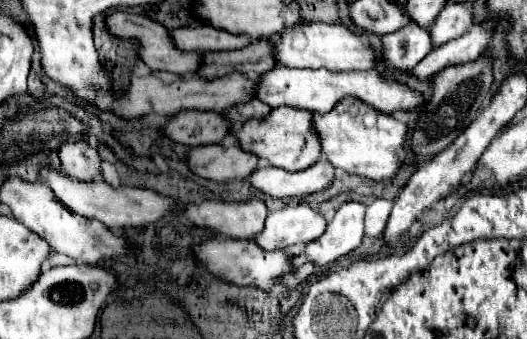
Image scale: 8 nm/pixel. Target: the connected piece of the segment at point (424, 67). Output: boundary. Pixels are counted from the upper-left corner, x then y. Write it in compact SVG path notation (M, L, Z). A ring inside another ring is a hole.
M486 21L482 25L472 25L468 33L464 33L462 37L430 51L416 69L412 69L412 75L416 79L428 81L434 75L438 75L440 69L450 67L450 65L460 65L460 63L470 63L472 59L476 59L488 45L488 41L492 39L492 29L494 29L494 21Z

